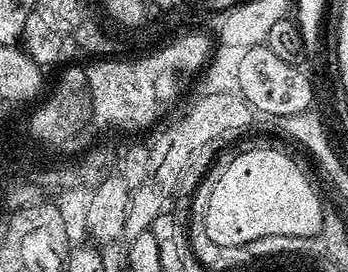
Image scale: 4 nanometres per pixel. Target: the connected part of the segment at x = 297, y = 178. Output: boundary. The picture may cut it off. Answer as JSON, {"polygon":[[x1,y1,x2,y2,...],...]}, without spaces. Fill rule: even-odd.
{"polygon":[[245,150,242,154,237,154,225,166,225,171,218,176,217,182,211,185,211,200,207,200,207,236,211,236,211,240,220,246,246,246,249,241,259,240,265,236,285,236,285,237,314,237,320,232,323,224,323,212,321,211,322,195,317,195,315,187,309,183,309,178,284,154,281,150]]}

